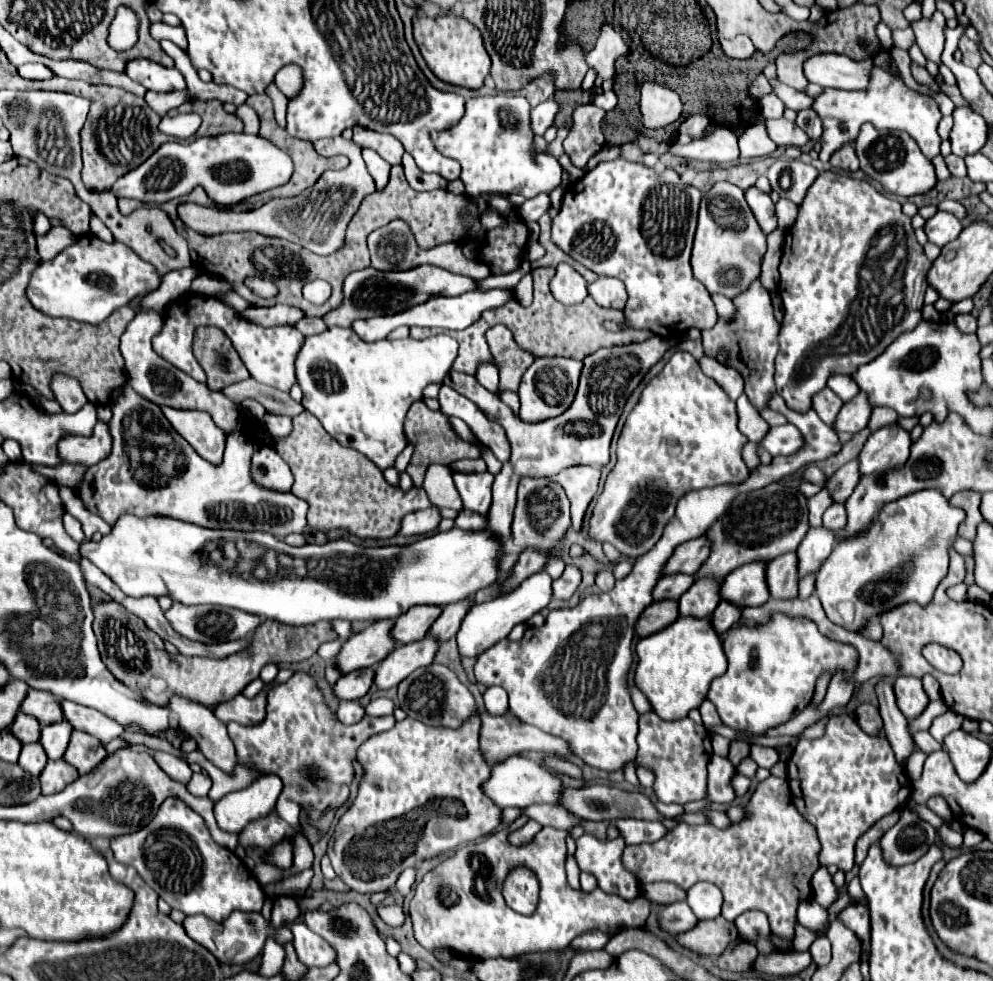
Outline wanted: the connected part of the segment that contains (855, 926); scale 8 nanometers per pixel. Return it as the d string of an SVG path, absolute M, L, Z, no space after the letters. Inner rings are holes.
M849 905L845 907L839 915L837 915L837 921L841 921L847 929L851 929L862 943L862 958L863 961L868 961L871 940L870 940L870 918L869 912L863 905ZM867 947L869 947L869 953L867 953ZM863 953L867 953L867 959L863 959Z

